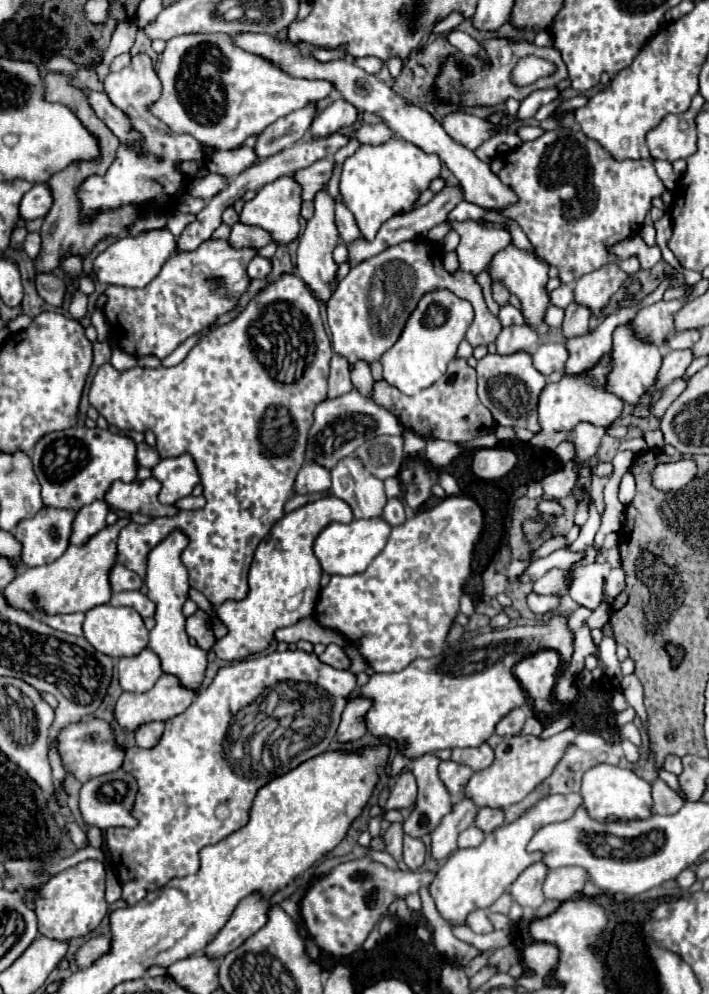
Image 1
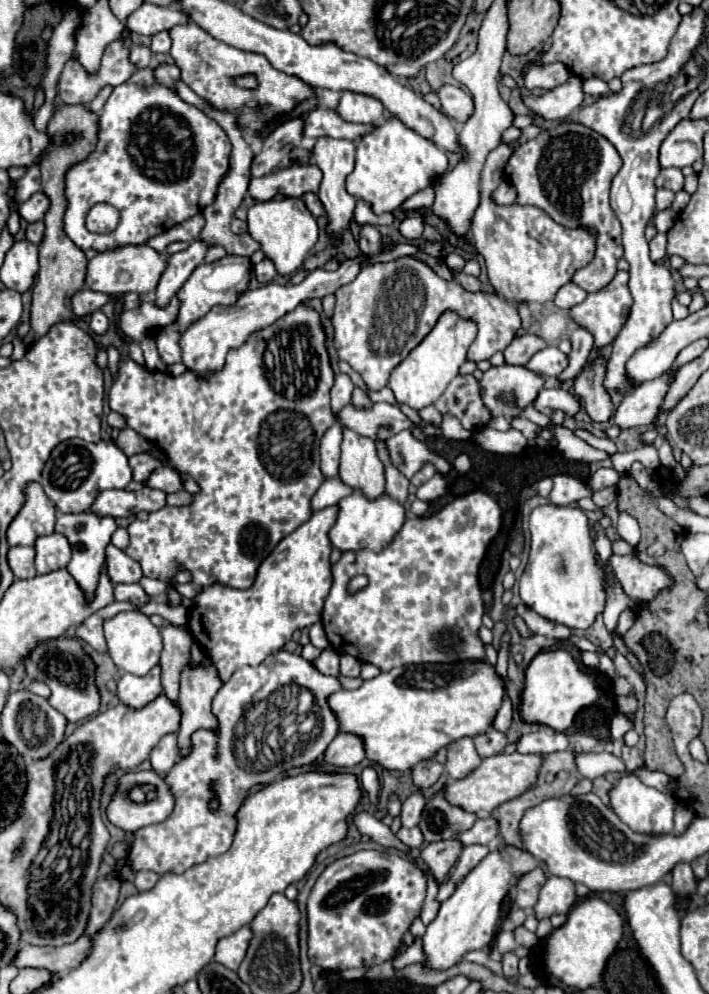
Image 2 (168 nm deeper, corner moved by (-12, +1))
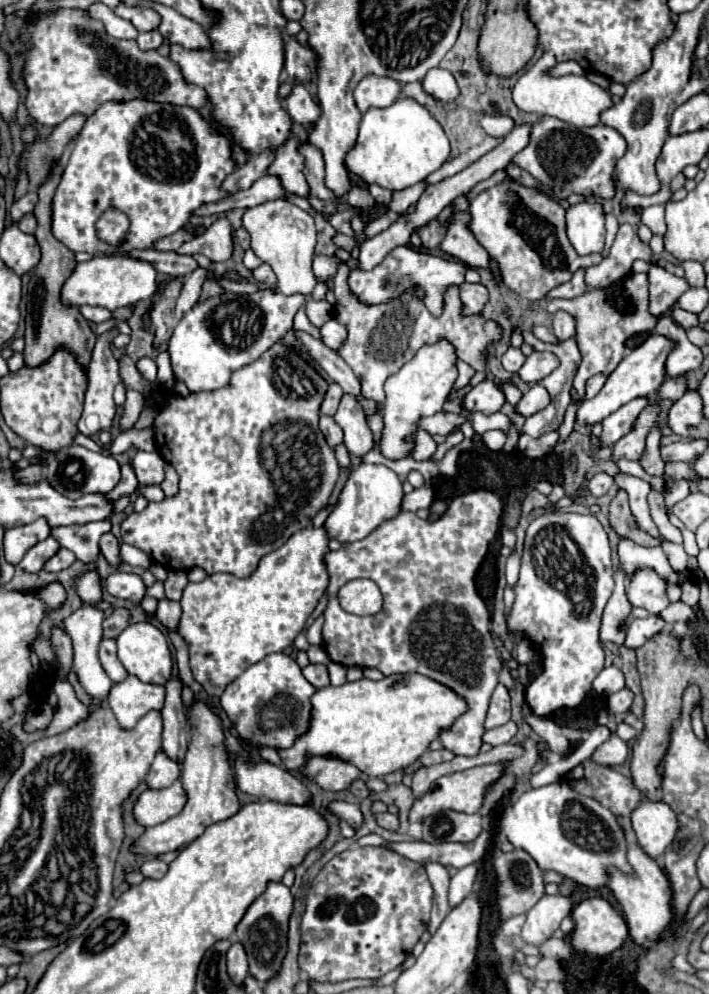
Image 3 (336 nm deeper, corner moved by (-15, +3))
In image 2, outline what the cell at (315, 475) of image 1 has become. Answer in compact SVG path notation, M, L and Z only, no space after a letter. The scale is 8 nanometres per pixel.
M334 422L320 444L320 468L326 478L338 476L338 464L340 464L340 444L342 444L342 426L340 422Z

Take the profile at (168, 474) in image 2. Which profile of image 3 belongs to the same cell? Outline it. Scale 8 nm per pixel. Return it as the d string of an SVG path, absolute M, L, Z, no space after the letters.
M137 452L133 458L133 466L139 482L145 484L161 484L165 478L165 460L159 452Z

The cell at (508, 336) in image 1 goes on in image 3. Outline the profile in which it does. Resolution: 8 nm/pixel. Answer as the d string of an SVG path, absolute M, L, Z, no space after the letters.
M511 346L511 348L503 354L501 362L503 362L503 368L505 368L507 372L517 372L517 370L523 366L523 362L525 362L525 354L521 352L521 348L513 348L513 346Z

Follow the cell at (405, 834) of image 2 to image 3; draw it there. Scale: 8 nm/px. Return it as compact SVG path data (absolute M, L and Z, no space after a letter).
M385 812L385 814L375 814L375 818L377 818L377 824L379 824L381 828L385 828L385 830L391 830L391 832L399 830L399 820L397 820L393 814L389 814L389 812Z

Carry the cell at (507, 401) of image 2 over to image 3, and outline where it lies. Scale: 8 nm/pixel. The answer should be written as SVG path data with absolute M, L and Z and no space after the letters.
M493 378L483 380L475 388L471 388L465 398L465 408L471 412L483 412L483 414L495 414L501 410L501 406L507 402L503 390Z

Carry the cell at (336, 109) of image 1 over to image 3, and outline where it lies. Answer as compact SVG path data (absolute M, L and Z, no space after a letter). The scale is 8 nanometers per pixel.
M367 76L355 88L355 104L363 112L367 108L387 108L399 96L401 84L391 78Z

